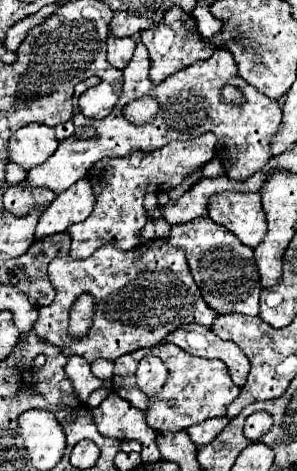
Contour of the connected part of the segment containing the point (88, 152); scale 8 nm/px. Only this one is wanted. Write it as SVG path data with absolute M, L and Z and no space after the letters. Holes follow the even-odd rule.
M137 43L131 61L123 69L125 81L123 81L123 91L121 91L119 103L111 111L111 115L107 115L105 119L89 119L79 111L77 101L79 101L81 93L85 93L89 87L97 85L99 77L89 77L89 79L81 81L75 87L75 95L73 95L73 113L75 113L73 123L93 127L97 135L93 139L77 139L73 135L73 137L61 141L57 151L45 163L41 163L29 171L25 183L29 187L47 187L55 193L61 193L61 191L69 189L73 183L77 183L79 179L83 179L87 175L87 171L93 167L93 163L101 161L103 157L127 157L135 151L151 153L155 149L161 149L169 141L187 141L187 139L199 137L207 131L215 133L215 137L217 137L217 157L221 159L229 179L245 181L251 175L255 175L257 171L261 171L261 167L267 165L267 161L271 159L269 139L273 139L273 135L277 133L277 127L281 123L281 107L275 99L269 99L255 87L249 87L249 83L245 83L245 79L239 77L239 71L237 71L229 51L215 51L207 61L193 63L187 69L181 69L179 73L167 77L161 85L153 85L149 81L149 67L151 67L151 63L149 63L149 55L147 55L147 47L143 43ZM225 85L237 87L243 93L243 101L241 103L225 103L221 99L221 89ZM145 95L155 97L159 101L157 119L153 119L151 123L145 123L145 125L135 125L125 119L123 107L129 101L145 97Z

